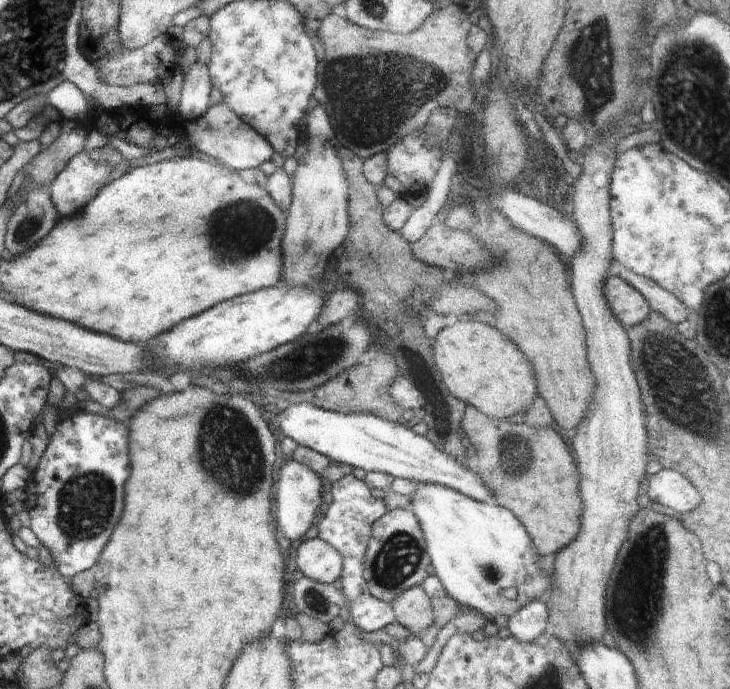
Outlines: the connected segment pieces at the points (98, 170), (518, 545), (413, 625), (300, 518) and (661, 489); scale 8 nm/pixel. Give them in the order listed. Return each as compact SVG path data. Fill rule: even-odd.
M94 149L78 153L48 186L52 202L63 216L81 212L106 186L104 181L113 168L96 158L98 152Z
M418 483L412 494L410 510L416 514L424 532L426 552L430 556L434 574L446 589L448 596L464 608L474 609L488 621L496 616L512 616L520 606L534 600L546 600L551 590L551 577L536 562L536 549L524 525L510 510L500 505L478 502L456 490L438 484Z
M414 586L391 602L396 621L412 635L418 635L434 623L431 598L421 586Z
M288 459L279 464L280 473L278 474L278 486L274 494L274 516L277 526L280 526L282 534L293 543L298 539L303 539L304 534L313 525L315 513L321 504L322 494L327 487L324 479L314 470L310 470L306 464Z
M660 470L650 475L648 496L660 504L670 506L676 512L690 512L700 506L700 493L696 487L680 472Z

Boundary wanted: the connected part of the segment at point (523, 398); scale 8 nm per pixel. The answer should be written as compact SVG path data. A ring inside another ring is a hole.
M461 316L452 326L444 327L432 341L436 372L450 394L474 406L481 416L506 419L520 410L530 410L540 397L536 372L528 356L512 340L480 319Z

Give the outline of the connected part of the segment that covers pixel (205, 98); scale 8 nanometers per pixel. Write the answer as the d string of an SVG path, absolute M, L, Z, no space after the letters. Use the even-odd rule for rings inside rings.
M196 60L192 66L184 70L184 75L178 114L186 120L196 120L196 118L204 116L204 112L211 106L212 84L207 63Z

